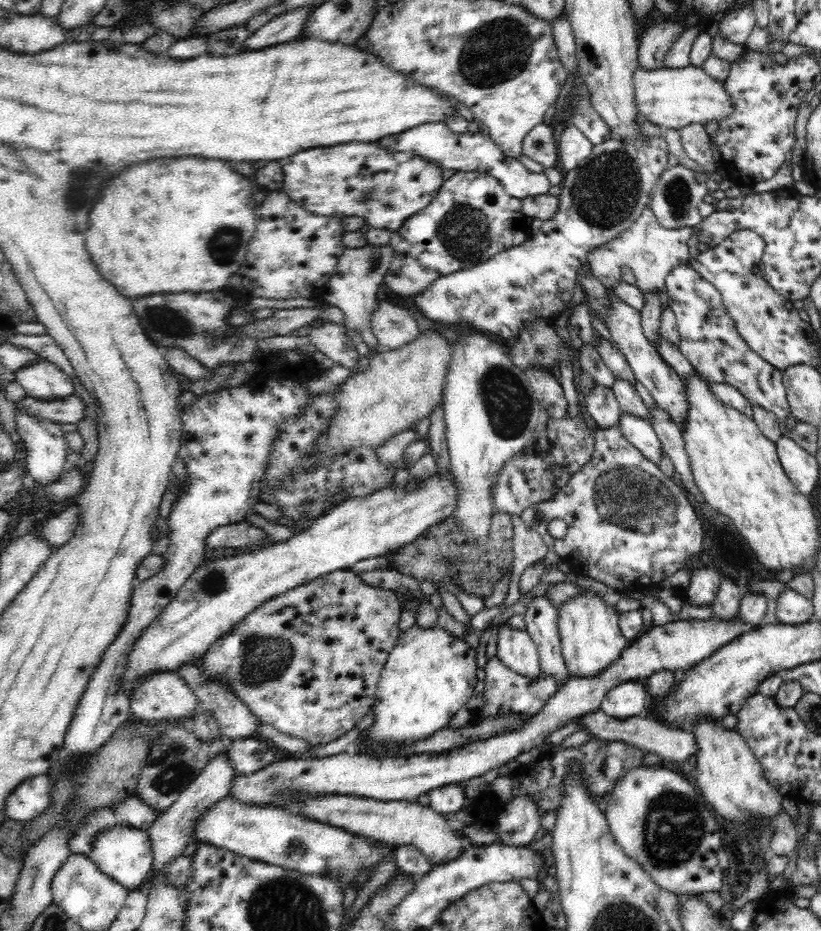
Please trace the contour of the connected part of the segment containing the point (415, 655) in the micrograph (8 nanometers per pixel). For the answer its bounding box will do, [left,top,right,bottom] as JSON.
[350,625,478,758]

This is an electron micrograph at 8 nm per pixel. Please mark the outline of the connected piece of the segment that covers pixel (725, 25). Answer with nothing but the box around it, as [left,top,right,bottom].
[718,6,757,46]

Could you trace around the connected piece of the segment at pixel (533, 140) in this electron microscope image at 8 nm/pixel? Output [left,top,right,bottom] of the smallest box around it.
[521,121,557,167]

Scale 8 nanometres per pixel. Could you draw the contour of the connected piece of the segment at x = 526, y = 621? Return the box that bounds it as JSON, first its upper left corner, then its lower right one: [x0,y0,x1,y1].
[519,597,573,688]

